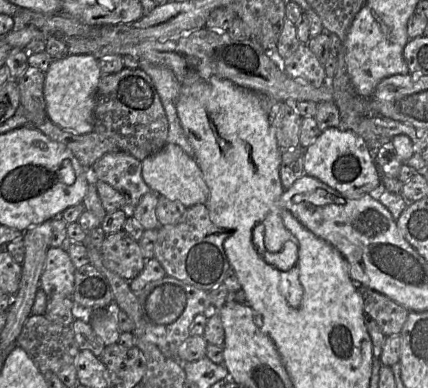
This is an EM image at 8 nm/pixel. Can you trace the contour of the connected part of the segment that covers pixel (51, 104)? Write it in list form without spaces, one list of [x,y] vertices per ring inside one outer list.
[[[86,54],[66,55],[52,60],[45,73],[44,98],[49,119],[59,127],[76,134],[94,131],[96,92],[102,77],[99,59]]]

